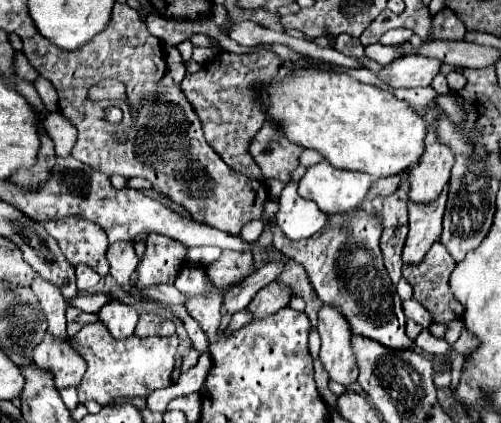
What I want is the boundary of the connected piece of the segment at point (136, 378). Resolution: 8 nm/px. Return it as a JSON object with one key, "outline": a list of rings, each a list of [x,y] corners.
{"outline":[[[99,321],[83,327],[71,339],[71,345],[87,361],[87,371],[77,387],[79,401],[85,403],[89,399],[95,399],[99,405],[109,405],[117,397],[147,397],[155,389],[169,387],[173,383],[171,373],[177,363],[177,343],[177,335],[147,339],[113,339],[107,327]]]}

